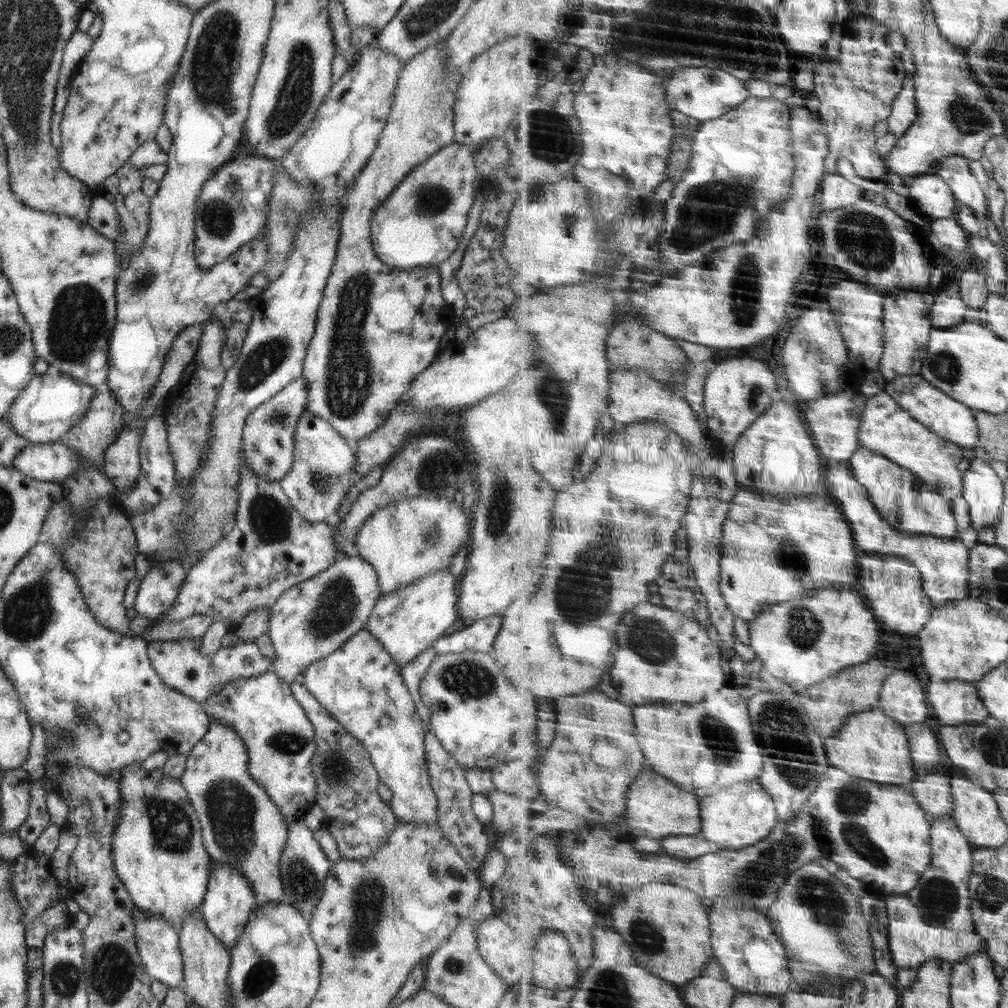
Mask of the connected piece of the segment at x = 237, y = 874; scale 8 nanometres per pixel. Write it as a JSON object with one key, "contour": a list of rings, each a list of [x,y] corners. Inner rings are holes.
{"contour":[[[219,863],[212,866],[209,873],[208,890],[204,895],[199,912],[208,930],[226,948],[231,950],[235,947],[237,940],[246,931],[248,919],[256,906],[251,884],[237,868]]]}

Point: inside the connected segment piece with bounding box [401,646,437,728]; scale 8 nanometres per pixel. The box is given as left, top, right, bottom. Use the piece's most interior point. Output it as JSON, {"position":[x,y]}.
{"position":[412,673]}

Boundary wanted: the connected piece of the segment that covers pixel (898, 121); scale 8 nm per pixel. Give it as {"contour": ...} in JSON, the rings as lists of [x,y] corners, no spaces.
{"contour":[[[908,78],[904,92],[899,94],[889,118],[888,124],[892,133],[899,139],[914,126],[918,118],[918,100],[916,100],[916,80]]]}

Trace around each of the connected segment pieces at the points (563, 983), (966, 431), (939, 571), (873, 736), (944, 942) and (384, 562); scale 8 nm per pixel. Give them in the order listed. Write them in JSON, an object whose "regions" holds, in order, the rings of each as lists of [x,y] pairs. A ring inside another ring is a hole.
{"regions":[[[[546,931],[537,939],[535,955],[536,987],[548,990],[566,990],[581,984],[585,974],[580,971],[570,939],[560,931]]],[[[921,374],[899,376],[895,381],[886,385],[886,390],[919,421],[928,425],[940,436],[965,447],[970,453],[975,446],[981,444],[976,410],[956,400],[956,397],[950,396]]],[[[838,461],[834,470],[826,477],[832,487],[834,498],[840,500],[844,515],[852,522],[856,540],[864,552],[872,554],[896,554],[914,562],[923,572],[924,588],[931,596],[936,608],[946,606],[971,595],[971,550],[958,538],[943,539],[934,535],[902,534],[880,514],[876,504],[870,500],[870,492],[857,478],[850,461]]],[[[880,707],[852,715],[849,723],[844,725],[844,728],[842,728],[838,734],[826,740],[826,747],[831,766],[843,769],[848,768],[847,771],[854,776],[872,780],[876,783],[903,786],[912,785],[917,778],[913,750],[911,749],[911,740],[908,736],[906,725],[896,720],[893,716],[890,716]]],[[[908,894],[894,895],[887,898],[889,917],[891,920],[891,947],[896,968],[912,969],[923,967],[923,964],[934,959],[944,959],[952,963],[960,963],[976,953],[986,951],[989,941],[980,933],[958,933],[947,929],[944,925],[932,924],[918,908]]],[[[418,496],[396,500],[370,514],[355,537],[355,547],[359,556],[374,567],[381,592],[389,593],[414,584],[428,573],[448,570],[460,546],[468,548],[470,533],[471,520],[457,498]],[[391,520],[396,521],[396,526],[390,524]]]]}

